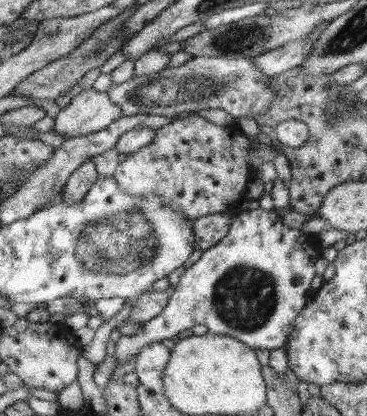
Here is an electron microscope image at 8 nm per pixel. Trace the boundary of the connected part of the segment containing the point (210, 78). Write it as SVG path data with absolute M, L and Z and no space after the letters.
M193 57L187 63L176 69L167 68L157 74L132 77L128 81L110 88L108 94L114 102L124 108L124 115L138 115L144 113L177 114L185 116L197 113L200 110L224 110L238 121L240 117L256 119L256 115L268 111L268 107L274 103L276 92L270 88L270 81L274 77L266 76L255 63L253 57L242 57L240 59Z

